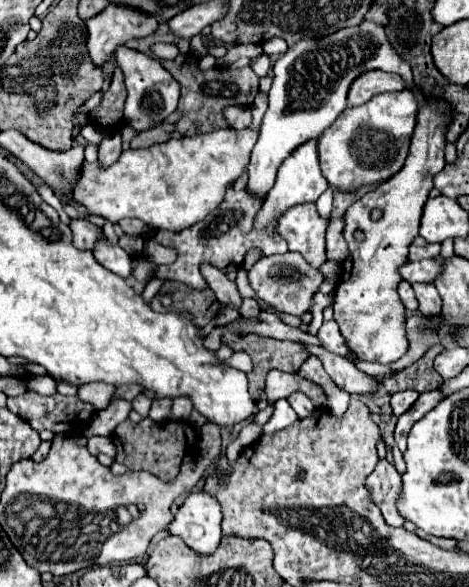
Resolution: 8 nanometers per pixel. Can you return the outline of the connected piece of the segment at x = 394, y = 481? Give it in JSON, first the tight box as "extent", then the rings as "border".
{"extent":[367,459,405,527],"border":[[[379,459],[375,471],[367,477],[367,485],[371,489],[371,497],[383,513],[383,519],[391,527],[403,527],[405,519],[397,511],[397,499],[401,491],[401,475],[387,459]]]}

